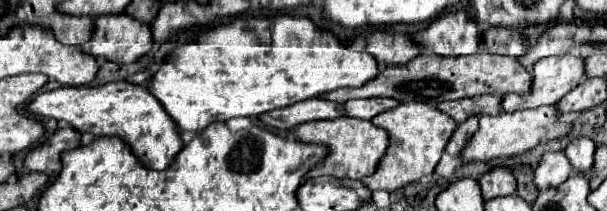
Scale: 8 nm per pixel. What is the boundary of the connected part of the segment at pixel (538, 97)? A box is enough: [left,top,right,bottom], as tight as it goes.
[501,56,585,112]

